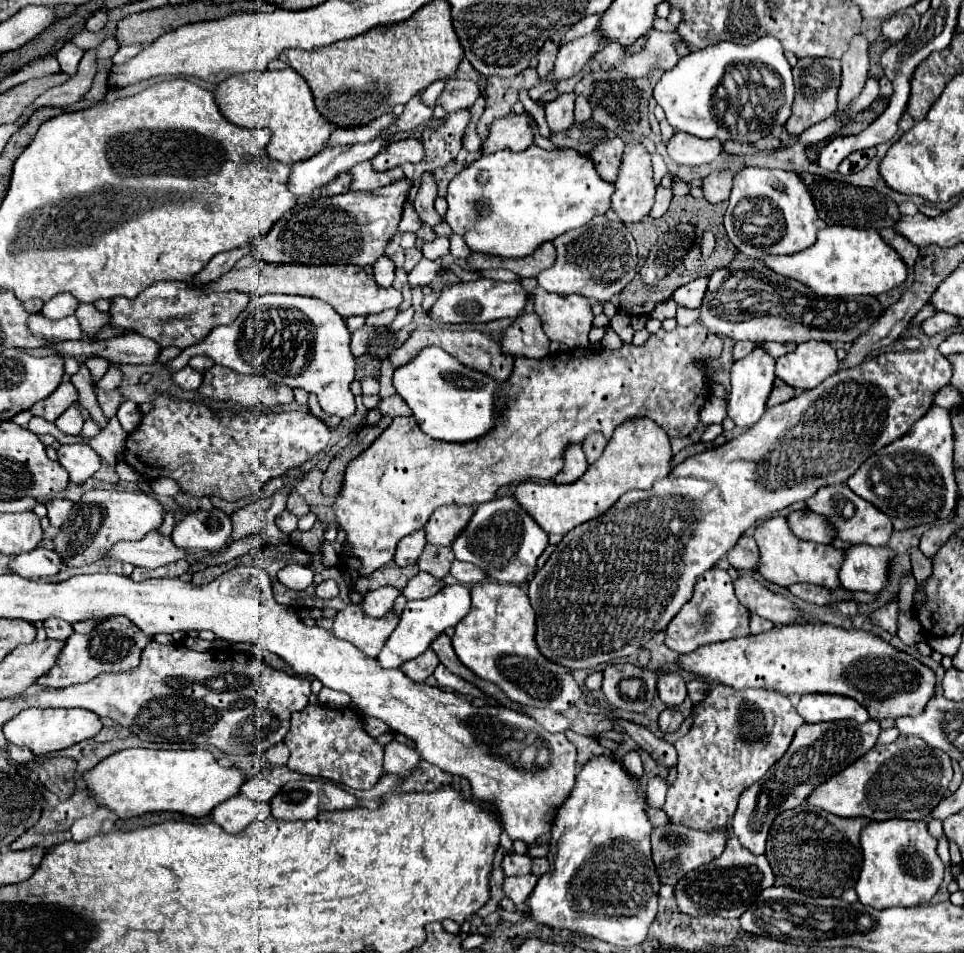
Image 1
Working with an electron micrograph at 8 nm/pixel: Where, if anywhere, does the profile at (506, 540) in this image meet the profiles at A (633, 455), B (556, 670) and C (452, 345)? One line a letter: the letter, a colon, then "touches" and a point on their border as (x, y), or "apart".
A: touches (529, 515)
B: touches (503, 582)
C: apart

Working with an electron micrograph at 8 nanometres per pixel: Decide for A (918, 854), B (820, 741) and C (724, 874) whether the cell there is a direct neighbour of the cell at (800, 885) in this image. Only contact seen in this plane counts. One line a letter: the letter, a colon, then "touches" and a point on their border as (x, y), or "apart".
A: touches (862, 855)
B: touches (772, 823)
C: touches (770, 868)

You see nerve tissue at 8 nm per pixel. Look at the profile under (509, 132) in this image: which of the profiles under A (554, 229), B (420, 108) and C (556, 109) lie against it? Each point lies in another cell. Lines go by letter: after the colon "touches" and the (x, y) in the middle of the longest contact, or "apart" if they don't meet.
A: touches (508, 150)
B: apart
C: apart

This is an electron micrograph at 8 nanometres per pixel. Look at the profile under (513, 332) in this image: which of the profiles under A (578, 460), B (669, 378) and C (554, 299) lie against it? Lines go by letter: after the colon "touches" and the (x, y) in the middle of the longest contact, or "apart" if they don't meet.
A: apart
B: touches (531, 357)
C: touches (541, 326)

